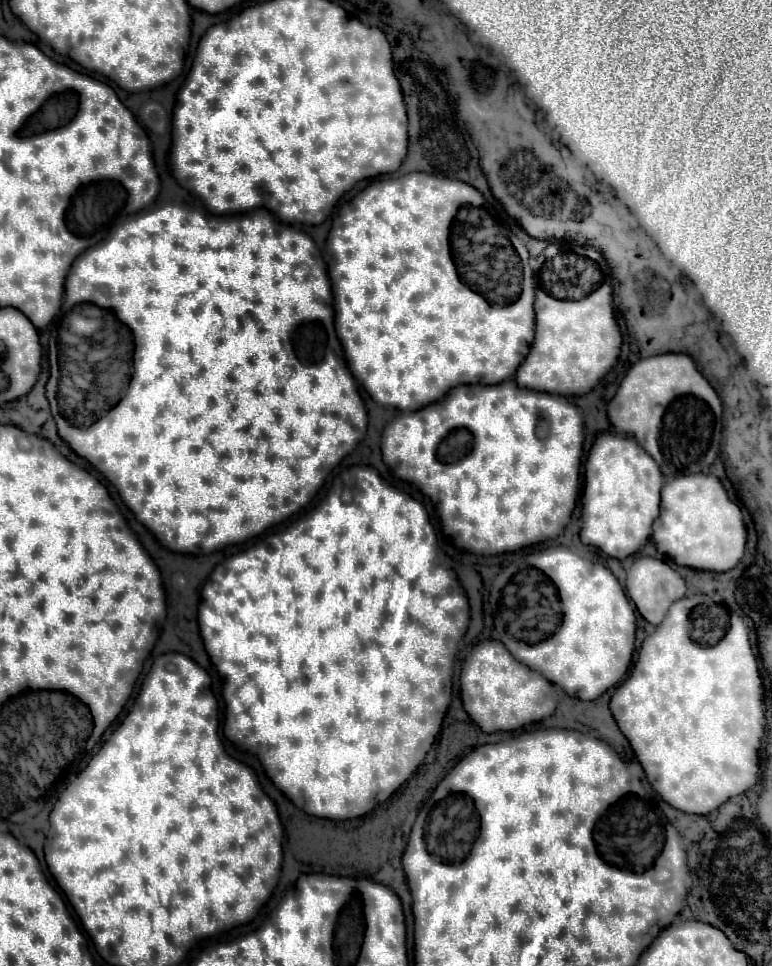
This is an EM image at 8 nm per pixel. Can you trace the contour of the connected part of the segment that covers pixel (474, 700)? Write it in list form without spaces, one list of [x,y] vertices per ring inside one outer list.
[[[501,641],[479,643],[461,667],[461,701],[471,719],[485,731],[513,731],[541,721],[555,711],[553,683],[539,671],[519,663]]]

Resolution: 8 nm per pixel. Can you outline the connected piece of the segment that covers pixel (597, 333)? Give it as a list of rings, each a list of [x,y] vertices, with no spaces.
[[[609,281],[579,301],[559,301],[539,289],[535,315],[535,339],[517,371],[519,387],[559,395],[585,395],[617,363],[623,337],[615,319],[613,287]]]

